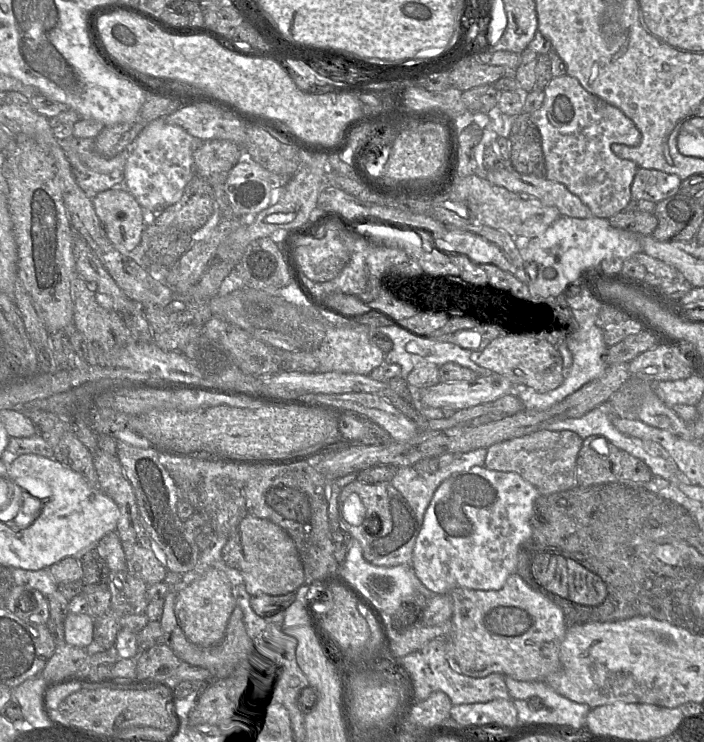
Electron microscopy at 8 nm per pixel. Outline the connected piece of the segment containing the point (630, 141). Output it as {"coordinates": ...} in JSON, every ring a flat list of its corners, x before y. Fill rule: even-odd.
{"coordinates":[[568,74,553,77,544,89,544,95,542,105,531,113,531,118,541,136,546,178,565,185,589,207,593,216,610,219,623,211,632,200,631,186,639,168,635,162,617,157,611,146,638,146,641,142,640,131,620,109,586,91,576,78]]}

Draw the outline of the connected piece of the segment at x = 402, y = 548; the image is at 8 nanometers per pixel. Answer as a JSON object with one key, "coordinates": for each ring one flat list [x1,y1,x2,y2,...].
{"coordinates":[[359,480,353,481,341,489,338,508,341,527,360,542,363,556,369,563,384,567,411,565,415,543,422,525,408,501,390,482,369,484]]}

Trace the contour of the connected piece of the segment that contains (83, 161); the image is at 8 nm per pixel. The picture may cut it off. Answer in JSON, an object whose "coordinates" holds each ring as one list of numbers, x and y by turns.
{"coordinates":[[70,137,58,141,78,185,89,198,93,199,102,191,123,185,128,148,114,157,105,158,95,151,93,138]]}

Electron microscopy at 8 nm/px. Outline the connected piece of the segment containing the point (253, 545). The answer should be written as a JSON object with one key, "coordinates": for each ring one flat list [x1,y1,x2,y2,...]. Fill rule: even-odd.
{"coordinates":[[248,513,239,523,238,531,243,551,240,572,251,596,295,592,305,583,304,569,296,545,280,526]]}

